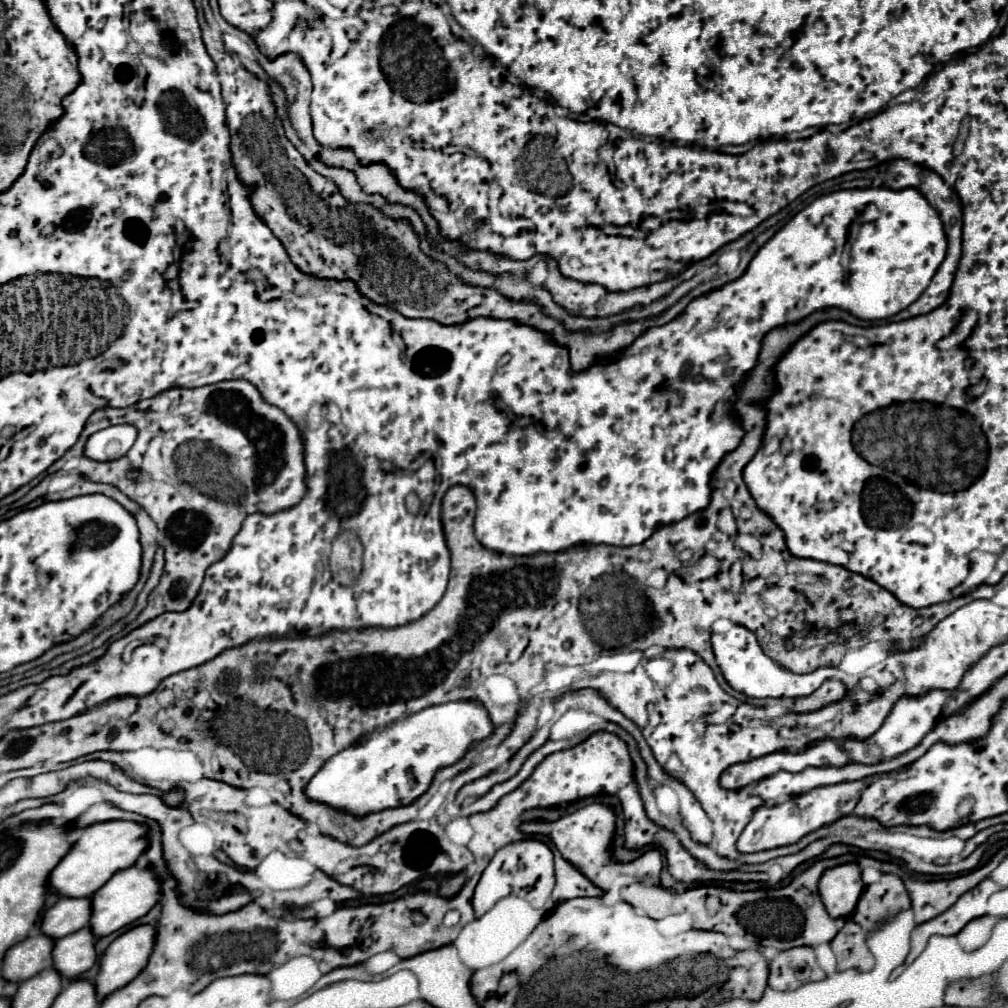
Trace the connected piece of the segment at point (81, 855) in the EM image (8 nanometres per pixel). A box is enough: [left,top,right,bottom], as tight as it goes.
[48,821,146,897]

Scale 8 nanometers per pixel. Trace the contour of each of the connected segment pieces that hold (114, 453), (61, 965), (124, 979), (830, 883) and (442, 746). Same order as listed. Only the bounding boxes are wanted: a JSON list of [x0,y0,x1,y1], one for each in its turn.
[[84,425,138,461],[52,927,96,979],[94,925,156,999],[818,863,864,919],[304,701,494,817]]

